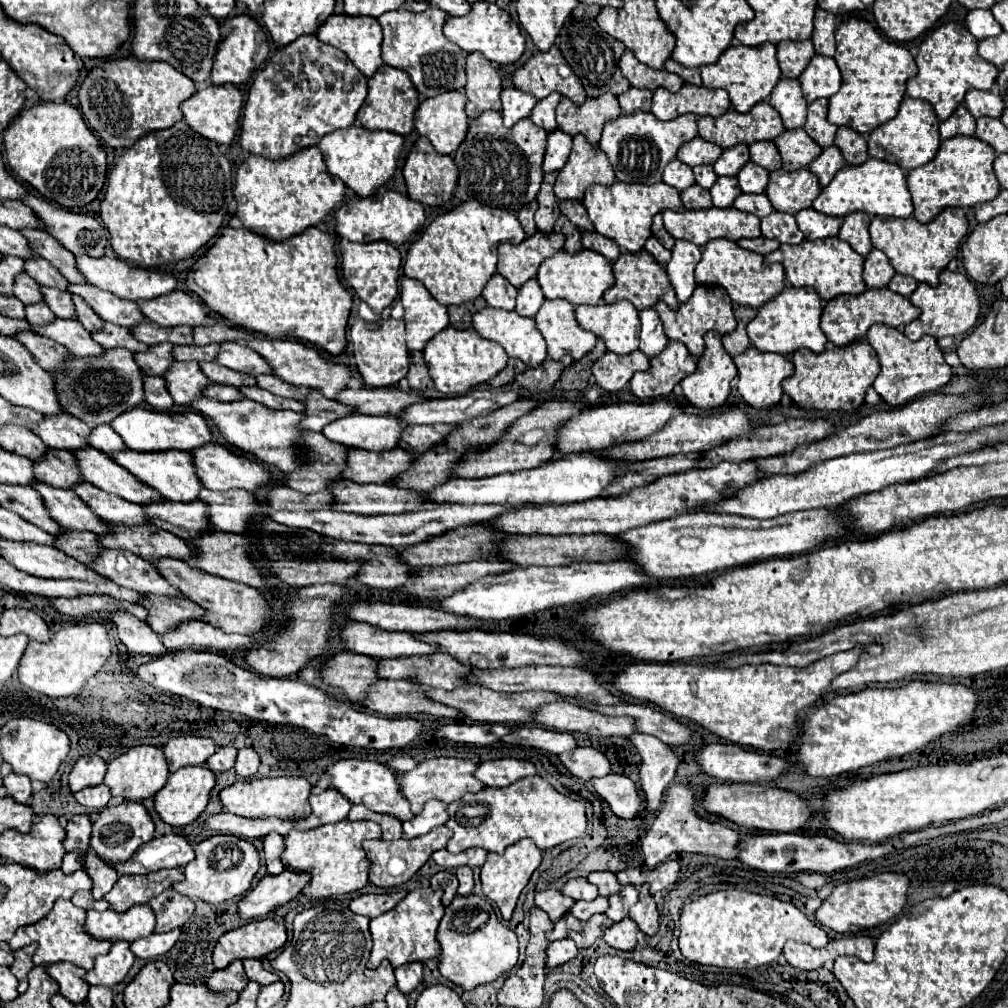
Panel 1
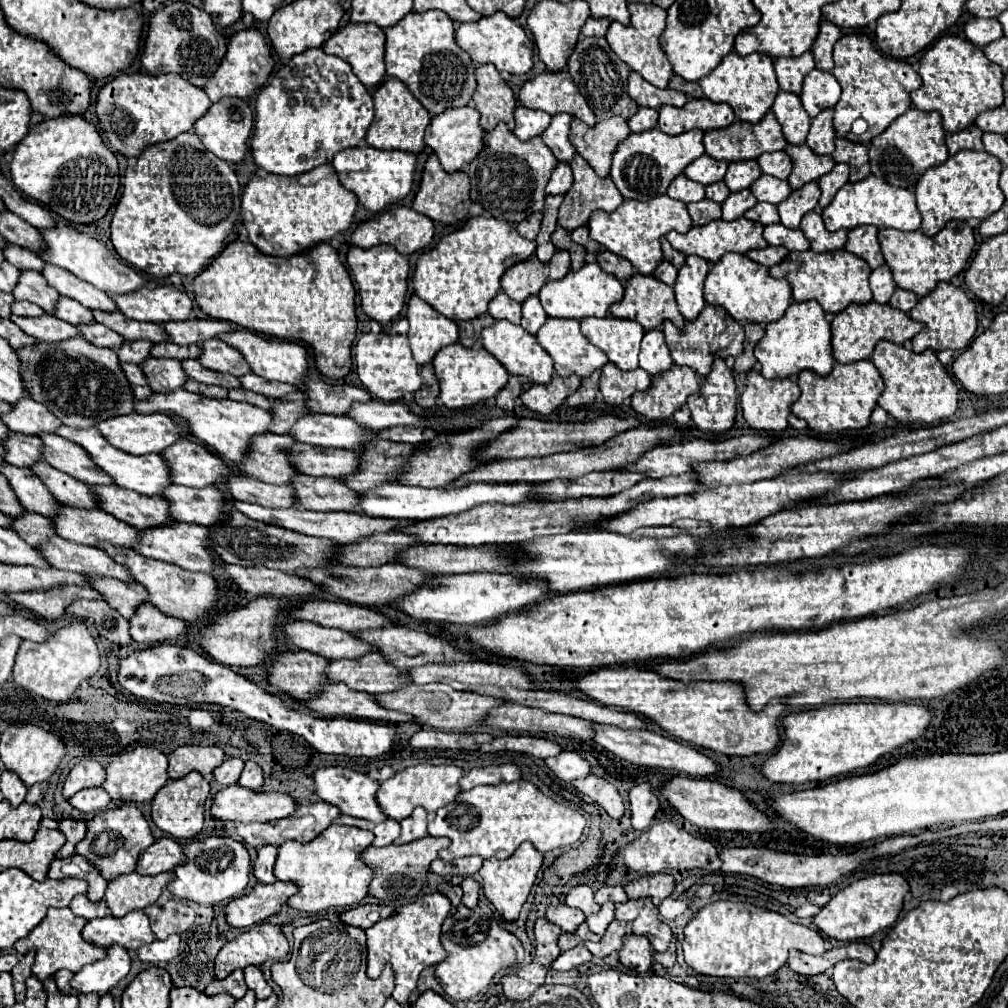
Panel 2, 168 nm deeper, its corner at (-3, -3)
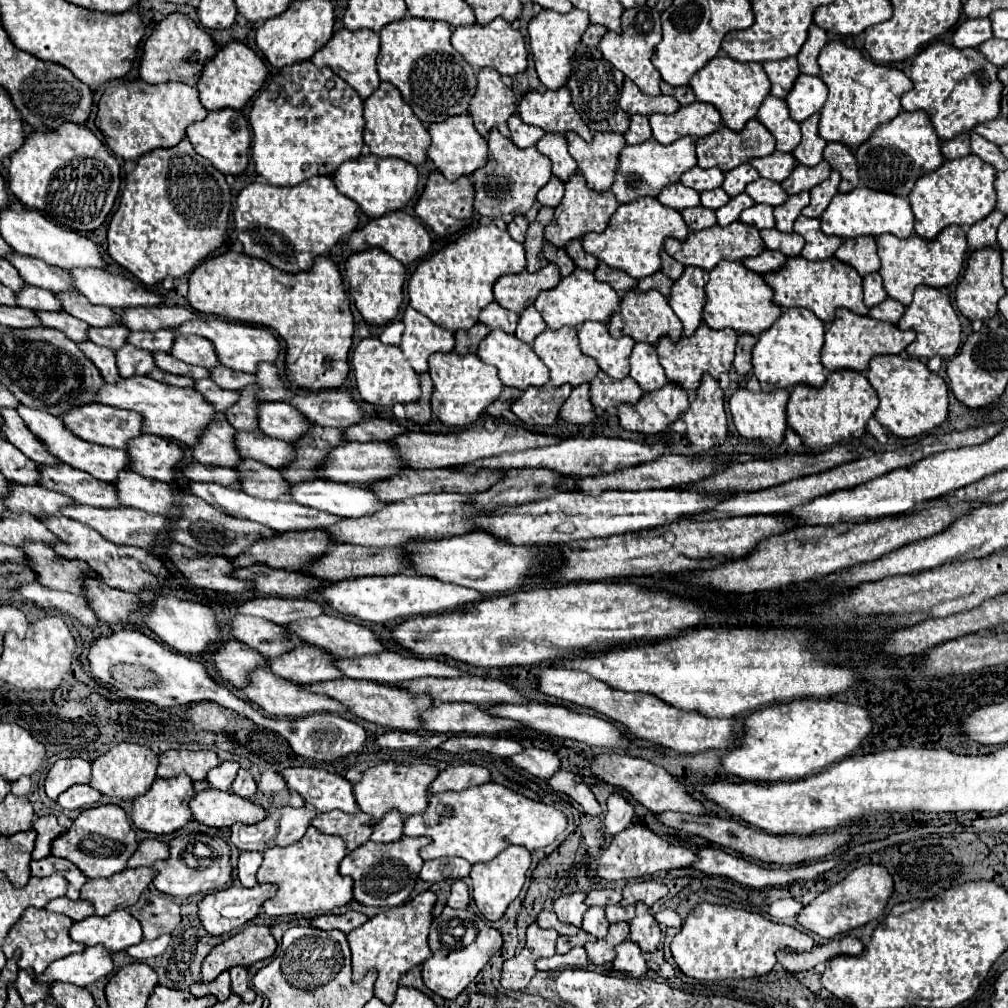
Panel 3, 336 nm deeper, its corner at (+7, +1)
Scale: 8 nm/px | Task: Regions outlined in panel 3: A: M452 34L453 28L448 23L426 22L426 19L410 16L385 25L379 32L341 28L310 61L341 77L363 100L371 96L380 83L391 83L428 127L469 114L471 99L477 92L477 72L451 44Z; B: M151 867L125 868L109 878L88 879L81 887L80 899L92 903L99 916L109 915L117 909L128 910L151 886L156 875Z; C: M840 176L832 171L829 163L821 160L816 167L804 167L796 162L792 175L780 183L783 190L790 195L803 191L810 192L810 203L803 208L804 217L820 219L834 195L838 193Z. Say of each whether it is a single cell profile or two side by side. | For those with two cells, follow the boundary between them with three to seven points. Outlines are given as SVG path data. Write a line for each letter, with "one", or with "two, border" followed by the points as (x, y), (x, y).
A: two, border (378, 32), (379, 51), (375, 63), (378, 77), (382, 81)
B: one
C: two, border (832, 171), (824, 181), (815, 185), (809, 191)

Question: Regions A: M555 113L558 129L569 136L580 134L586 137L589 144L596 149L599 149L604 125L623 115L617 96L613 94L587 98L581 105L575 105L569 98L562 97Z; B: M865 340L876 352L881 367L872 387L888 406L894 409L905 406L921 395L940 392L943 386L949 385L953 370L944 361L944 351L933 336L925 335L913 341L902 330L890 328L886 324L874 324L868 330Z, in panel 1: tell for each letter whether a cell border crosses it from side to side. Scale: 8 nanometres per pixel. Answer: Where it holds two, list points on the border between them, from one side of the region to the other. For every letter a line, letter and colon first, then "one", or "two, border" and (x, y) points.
A: one
B: one

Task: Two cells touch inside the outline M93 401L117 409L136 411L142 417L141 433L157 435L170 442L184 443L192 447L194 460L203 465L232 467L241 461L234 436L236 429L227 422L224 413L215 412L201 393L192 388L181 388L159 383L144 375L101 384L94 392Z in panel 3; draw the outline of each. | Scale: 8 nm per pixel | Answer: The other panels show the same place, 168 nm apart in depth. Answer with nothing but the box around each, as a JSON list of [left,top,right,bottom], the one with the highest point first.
[[93,375,215,447],[192,412,241,467]]

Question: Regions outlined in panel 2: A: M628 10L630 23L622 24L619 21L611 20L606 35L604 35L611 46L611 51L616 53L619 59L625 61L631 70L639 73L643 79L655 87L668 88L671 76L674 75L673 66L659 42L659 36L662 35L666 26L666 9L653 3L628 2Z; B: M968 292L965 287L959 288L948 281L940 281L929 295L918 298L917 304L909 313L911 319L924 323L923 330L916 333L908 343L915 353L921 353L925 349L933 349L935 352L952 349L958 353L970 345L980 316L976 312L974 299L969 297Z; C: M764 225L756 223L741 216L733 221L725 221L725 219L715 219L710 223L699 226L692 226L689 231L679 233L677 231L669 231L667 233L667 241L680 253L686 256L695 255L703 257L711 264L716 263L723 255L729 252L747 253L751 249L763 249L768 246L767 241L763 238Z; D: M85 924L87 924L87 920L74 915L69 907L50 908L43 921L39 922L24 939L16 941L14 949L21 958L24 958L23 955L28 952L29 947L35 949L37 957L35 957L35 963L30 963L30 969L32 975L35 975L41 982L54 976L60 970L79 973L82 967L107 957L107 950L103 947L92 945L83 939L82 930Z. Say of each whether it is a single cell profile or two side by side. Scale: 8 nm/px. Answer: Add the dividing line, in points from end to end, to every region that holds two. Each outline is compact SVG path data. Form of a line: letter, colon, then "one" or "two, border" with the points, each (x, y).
A: one
B: one
C: one
D: one

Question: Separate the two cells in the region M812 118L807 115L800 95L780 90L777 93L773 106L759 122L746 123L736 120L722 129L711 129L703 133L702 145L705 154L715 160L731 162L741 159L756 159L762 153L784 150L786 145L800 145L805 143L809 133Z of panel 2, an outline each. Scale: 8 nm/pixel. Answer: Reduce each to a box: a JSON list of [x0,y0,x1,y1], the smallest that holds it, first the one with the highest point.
[[771,90,812,145],[702,110,788,164]]

